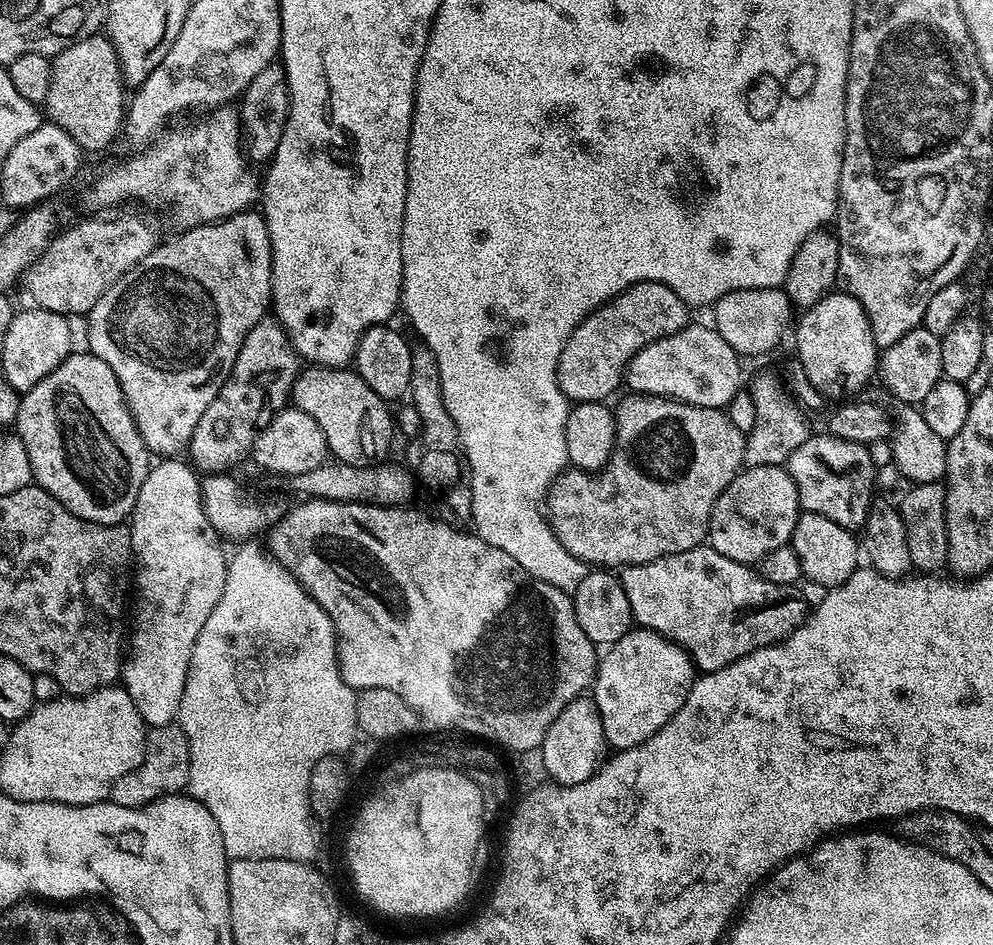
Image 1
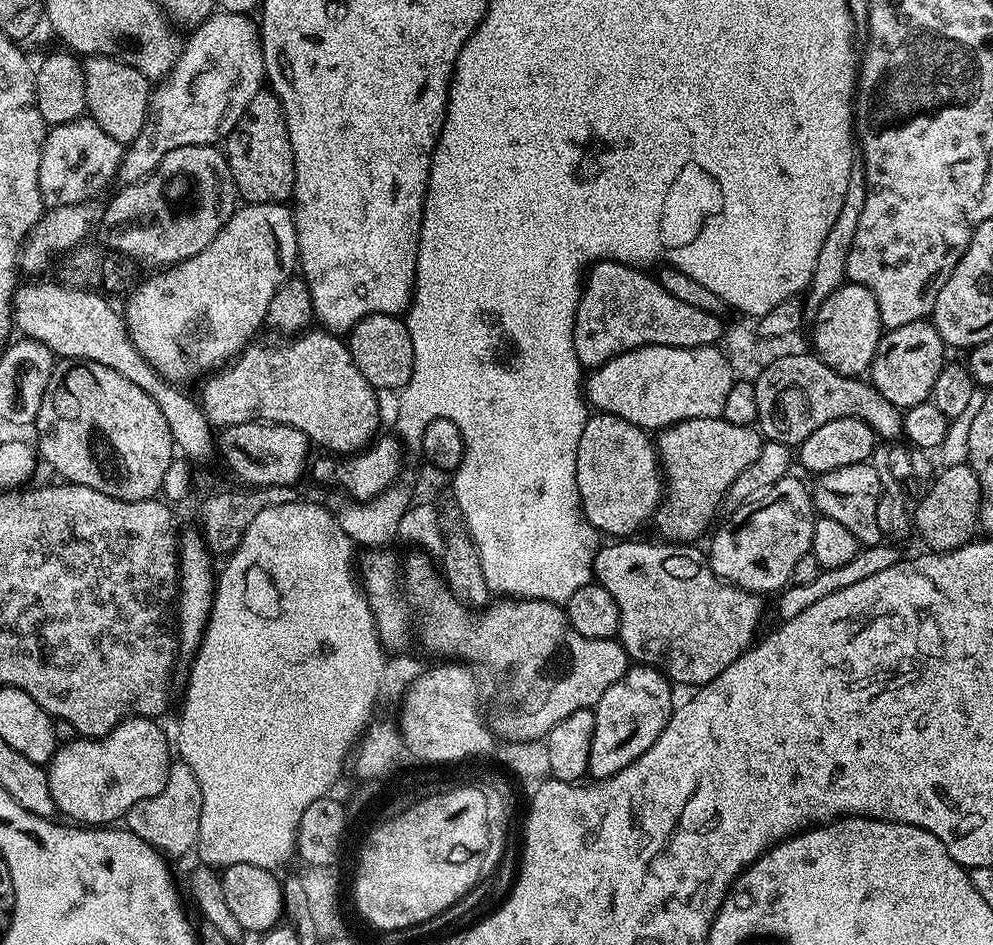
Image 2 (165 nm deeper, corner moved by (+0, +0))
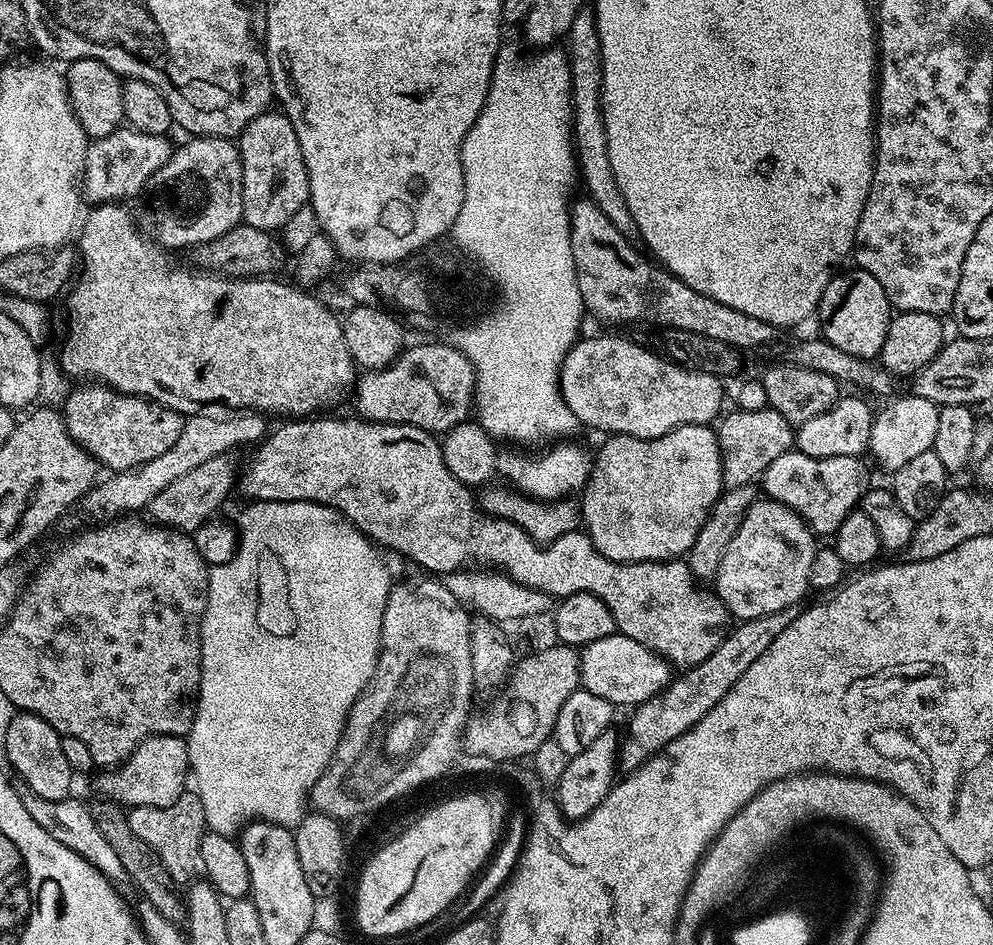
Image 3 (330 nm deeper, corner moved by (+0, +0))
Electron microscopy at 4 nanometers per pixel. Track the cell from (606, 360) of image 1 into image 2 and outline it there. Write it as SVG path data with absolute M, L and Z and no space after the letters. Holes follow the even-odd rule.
M597 260L587 269L574 322L574 350L581 369L600 368L621 352L645 348L651 344L671 348L710 348L721 343L726 324L720 321L721 317L717 313L696 309L682 302L668 293L656 278L651 275L648 277L640 270L631 264L619 264L616 260Z

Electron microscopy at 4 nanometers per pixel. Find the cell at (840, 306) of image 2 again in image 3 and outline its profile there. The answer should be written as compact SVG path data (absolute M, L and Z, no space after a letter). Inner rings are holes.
M859 266L853 272L840 270L833 275L826 286L824 297L820 299L818 317L823 339L830 341L838 350L846 350L846 354L857 356L863 360L879 357L882 342L886 342L886 330L894 315L891 302L886 298L886 290L866 270Z

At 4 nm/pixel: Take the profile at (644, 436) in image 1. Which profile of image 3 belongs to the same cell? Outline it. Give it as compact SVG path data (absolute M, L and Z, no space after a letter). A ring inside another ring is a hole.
M771 406L753 412L732 410L719 421L720 457L724 463L724 483L728 488L737 488L743 484L759 481L764 475L766 466L774 462L774 458L782 458L782 454L793 451L794 426L778 414Z

